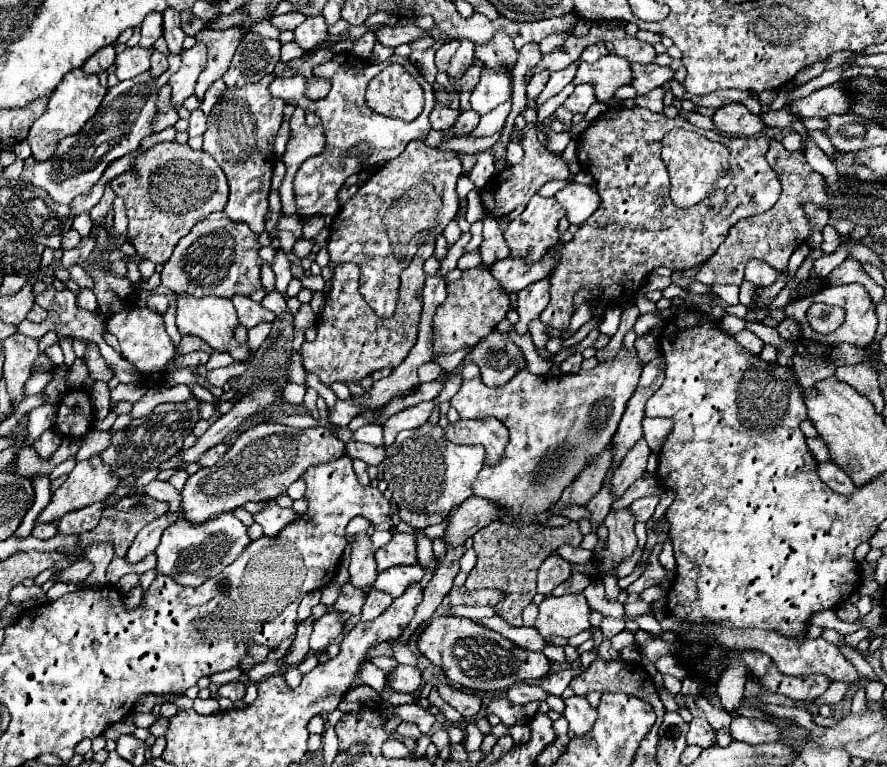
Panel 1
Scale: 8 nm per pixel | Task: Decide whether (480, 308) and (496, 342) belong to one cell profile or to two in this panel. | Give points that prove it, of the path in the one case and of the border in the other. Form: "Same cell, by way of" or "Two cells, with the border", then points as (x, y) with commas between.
Two cells, with the border (471, 347), (475, 346), (481, 339), (483, 339), (483, 337), (485, 337), (485, 335), (489, 335), (489, 333), (491, 333), (493, 329), (497, 328)

